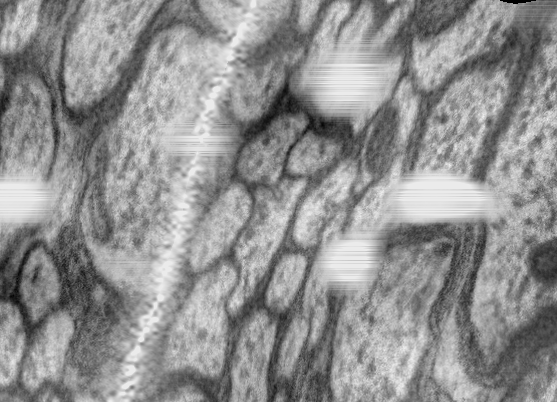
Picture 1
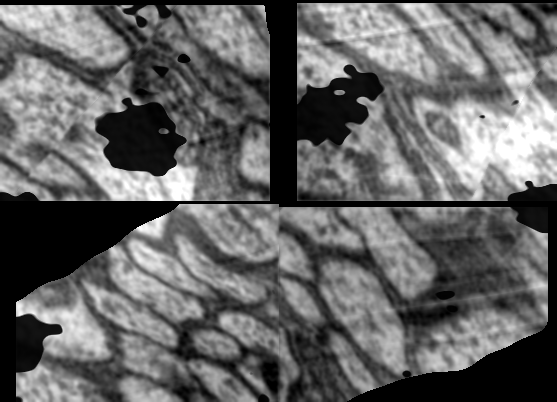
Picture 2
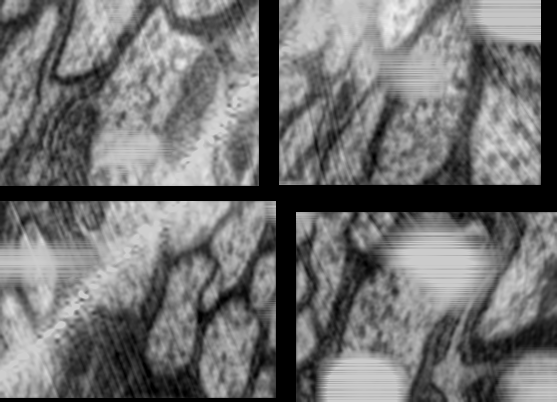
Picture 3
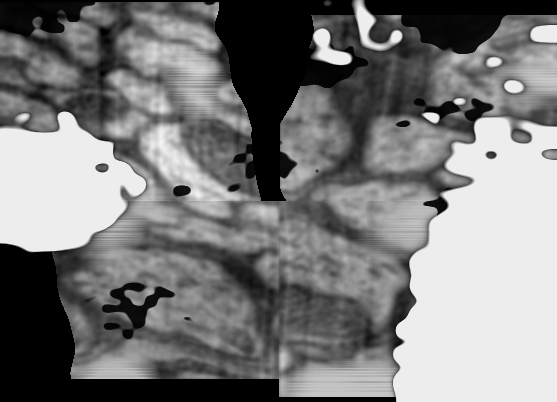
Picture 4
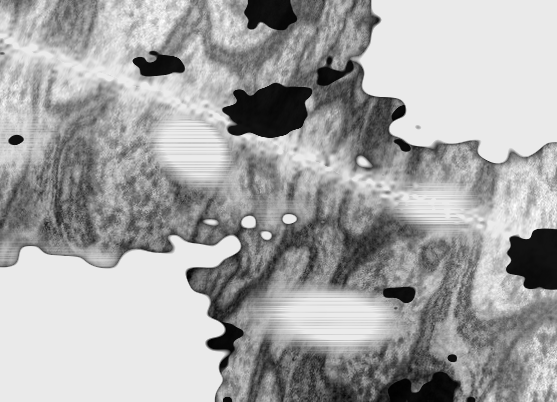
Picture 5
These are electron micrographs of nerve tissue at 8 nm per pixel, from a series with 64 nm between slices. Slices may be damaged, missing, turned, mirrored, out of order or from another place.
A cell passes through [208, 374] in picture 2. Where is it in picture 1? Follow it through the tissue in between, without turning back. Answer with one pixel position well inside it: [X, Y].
[333, 194]

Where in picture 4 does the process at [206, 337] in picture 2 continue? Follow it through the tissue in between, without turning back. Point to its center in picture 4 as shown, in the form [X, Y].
[84, 45]

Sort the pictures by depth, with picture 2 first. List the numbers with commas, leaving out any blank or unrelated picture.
2, 3, 5, 4, 1

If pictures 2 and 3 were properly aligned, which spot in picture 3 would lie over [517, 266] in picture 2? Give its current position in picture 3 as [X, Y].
[79, 389]

